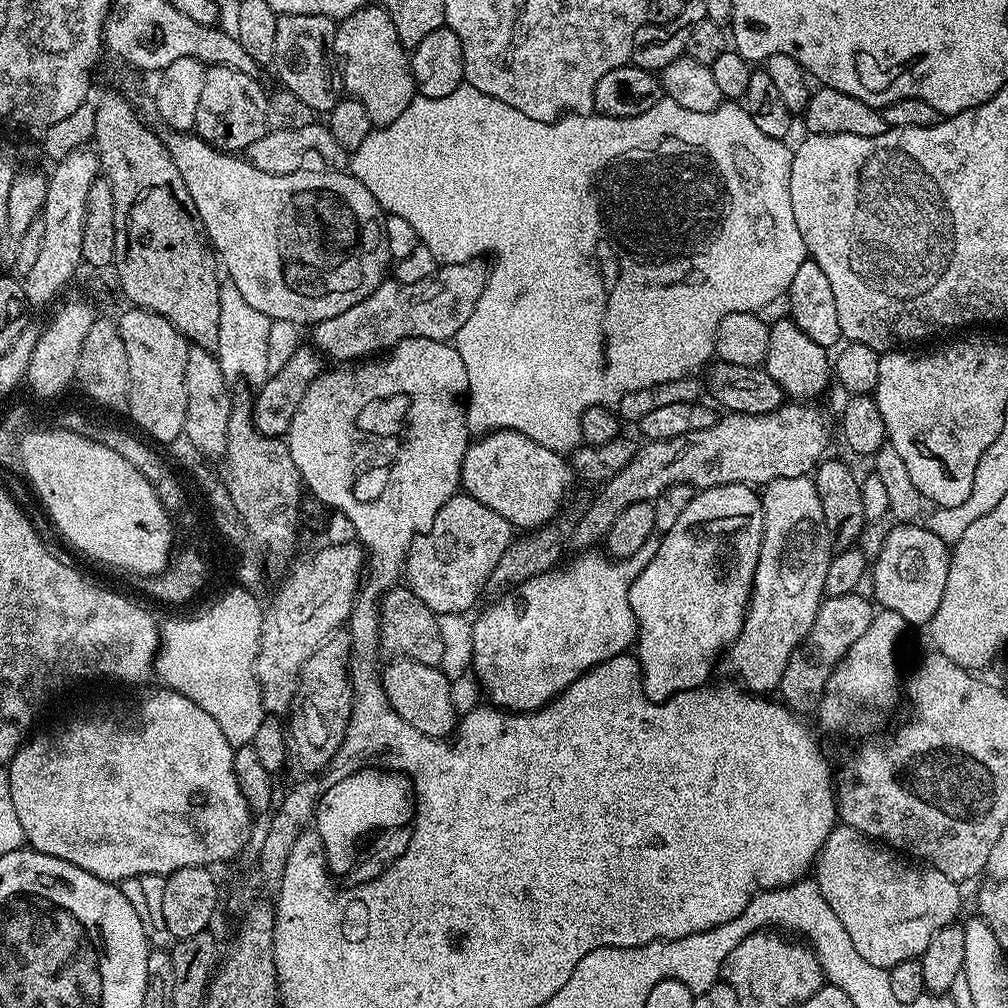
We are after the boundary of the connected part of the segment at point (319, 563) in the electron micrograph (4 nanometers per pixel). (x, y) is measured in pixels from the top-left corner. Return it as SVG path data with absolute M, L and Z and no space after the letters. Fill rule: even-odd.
M359 543L324 546L324 549L309 564L304 564L280 589L276 597L264 608L262 630L256 655L256 680L260 684L260 693L264 711L268 714L284 714L291 709L296 699L296 687L300 684L300 671L306 666L310 654L318 650L333 634L343 629L356 605L356 594L362 587L362 573L366 568L366 553Z

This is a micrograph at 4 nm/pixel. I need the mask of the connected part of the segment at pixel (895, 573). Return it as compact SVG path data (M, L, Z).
M900 522L888 532L884 545L880 548L876 560L870 564L870 584L872 580L872 592L875 603L881 609L902 614L905 625L920 624L927 626L934 618L934 610L938 610L938 602L942 602L942 594L946 590L946 574L948 573L949 545L938 538L927 526L921 526L916 522Z

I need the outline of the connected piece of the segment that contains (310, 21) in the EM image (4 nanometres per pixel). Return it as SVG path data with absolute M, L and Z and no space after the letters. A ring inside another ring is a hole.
M290 14L289 16L280 16L278 19L278 34L274 38L274 69L280 75L280 80L285 89L294 94L298 94L298 98L302 98L302 102L306 102L306 106L310 106L313 113L327 114L332 111L339 100L342 98L342 77L338 71L338 61L332 50L332 43L334 42L334 34L336 33L336 24L329 16L311 16L310 14Z

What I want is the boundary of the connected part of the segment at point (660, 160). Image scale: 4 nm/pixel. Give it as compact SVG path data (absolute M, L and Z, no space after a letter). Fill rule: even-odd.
M465 82L454 90L454 94L446 94L446 98L426 98L417 94L412 104L406 106L398 118L394 118L394 122L373 127L362 145L364 152L372 152L372 156L368 156L368 164L372 164L372 168L376 168L384 156L396 164L396 168L392 168L392 188L388 188L385 213L406 218L406 222L414 226L421 244L436 255L441 265L464 264L467 260L483 257L484 252L490 252L494 257L495 263L492 261L489 267L482 298L478 298L478 306L474 306L470 318L466 318L462 330L458 330L454 338L458 354L462 354L462 363L466 365L468 426L476 434L505 428L526 434L526 438L534 438L534 442L555 452L571 453L581 443L580 419L584 411L591 407L619 405L621 398L634 390L683 380L693 373L690 371L694 368L704 363L707 365L716 351L718 322L722 322L726 314L735 312L759 313L764 310L760 308L774 303L779 296L781 299L787 293L790 282L794 282L798 266L802 266L808 256L808 247L798 230L798 222L794 222L794 206L790 206L793 149L787 148L784 140L762 134L754 118L750 118L747 107L736 102L721 103L714 112L695 112L678 106L678 102L662 98L650 106L650 110L630 118L565 114L547 124L526 118L518 110L490 98L490 94L482 94L482 90L471 88ZM392 192L400 192L400 204L392 204ZM510 196L520 202L516 204L516 210L510 210L512 220L508 220L504 228L496 228L496 236L492 236L492 240L482 240L482 236L488 236L490 232L488 226L486 232L478 226L476 234L468 224L482 218L492 220L494 206L500 204L496 212L502 212L502 208L508 206L504 202Z

